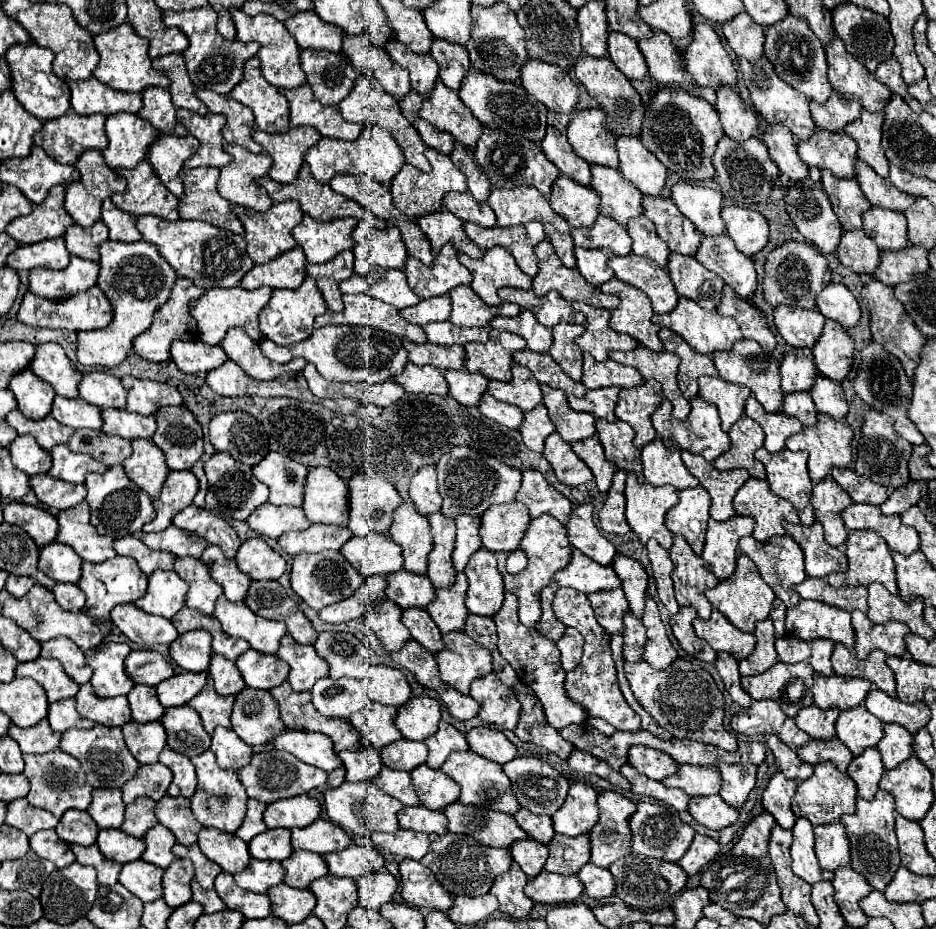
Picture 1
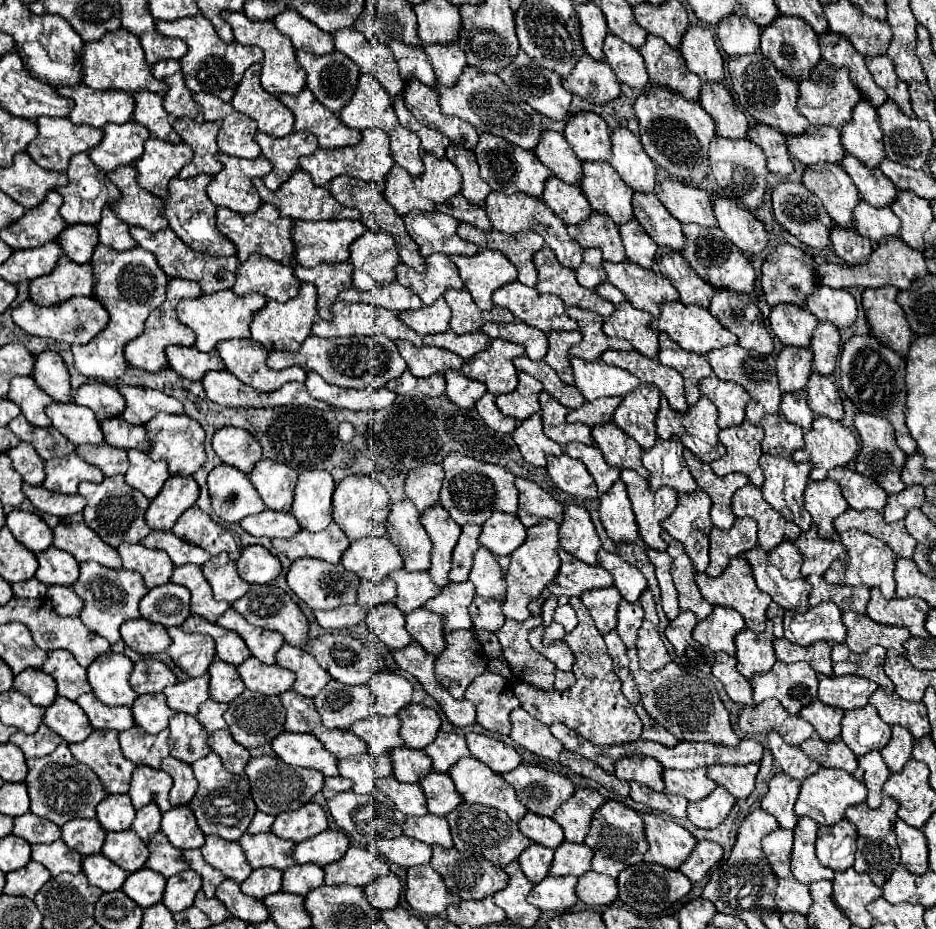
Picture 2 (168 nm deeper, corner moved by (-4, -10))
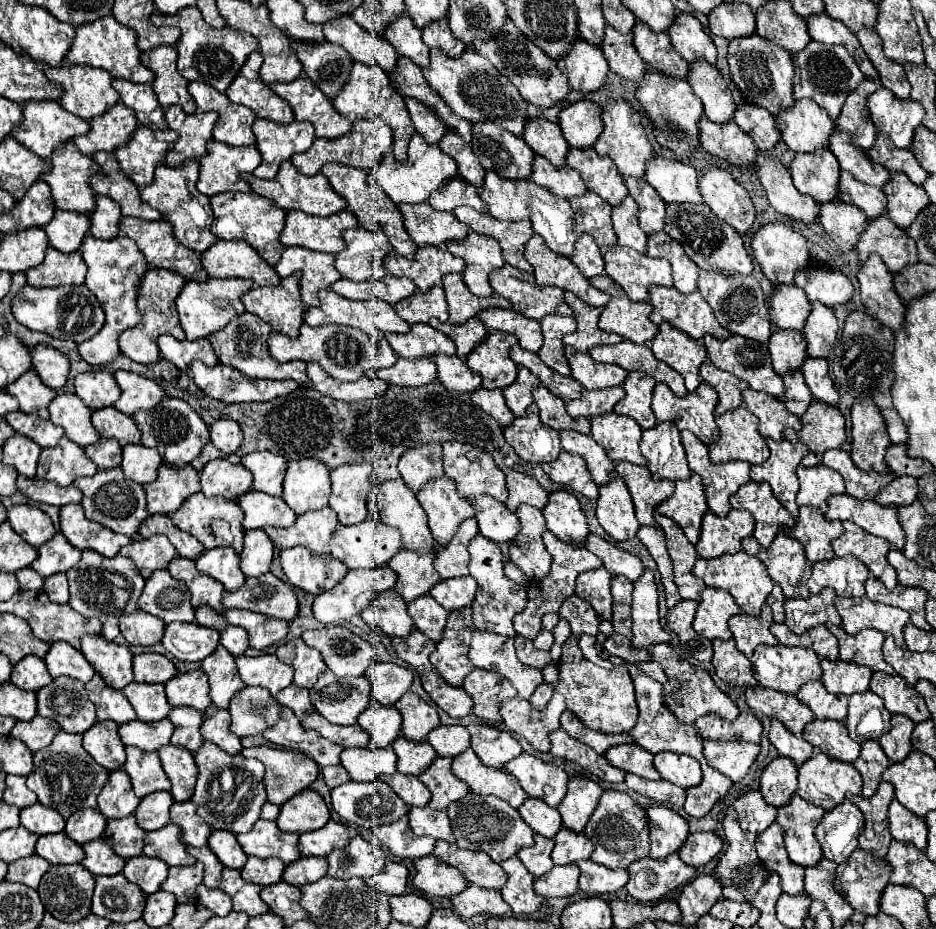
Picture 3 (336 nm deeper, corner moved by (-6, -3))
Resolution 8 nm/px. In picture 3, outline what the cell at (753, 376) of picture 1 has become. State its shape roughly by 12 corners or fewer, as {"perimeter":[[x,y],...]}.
{"perimeter":[[703,336],[711,362],[781,398],[767,342]]}

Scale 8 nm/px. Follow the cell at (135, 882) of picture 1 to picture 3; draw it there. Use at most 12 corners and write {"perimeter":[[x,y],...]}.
{"perimeter":[[141,856],[125,860],[123,874],[153,894],[165,882],[169,866]]}

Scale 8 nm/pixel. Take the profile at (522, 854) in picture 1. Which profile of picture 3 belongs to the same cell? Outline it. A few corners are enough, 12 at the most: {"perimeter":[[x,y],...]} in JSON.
{"perimeter":[[537,834],[517,856],[537,878],[553,868],[553,840]]}

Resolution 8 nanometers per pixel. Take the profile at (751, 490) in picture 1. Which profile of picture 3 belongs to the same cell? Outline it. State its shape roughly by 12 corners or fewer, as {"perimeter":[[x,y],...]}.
{"perimeter":[[749,482],[731,498],[755,518],[753,536],[769,546],[793,528],[769,484]]}

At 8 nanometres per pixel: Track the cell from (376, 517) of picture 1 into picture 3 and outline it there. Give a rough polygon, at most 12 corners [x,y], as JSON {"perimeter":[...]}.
{"perimeter":[[371,464],[331,470],[329,506],[343,526],[363,522]]}

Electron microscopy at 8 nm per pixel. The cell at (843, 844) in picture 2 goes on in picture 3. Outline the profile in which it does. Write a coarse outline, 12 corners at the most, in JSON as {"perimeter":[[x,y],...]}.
{"perimeter":[[845,800],[815,828],[823,856],[843,864],[859,846],[861,810]]}

